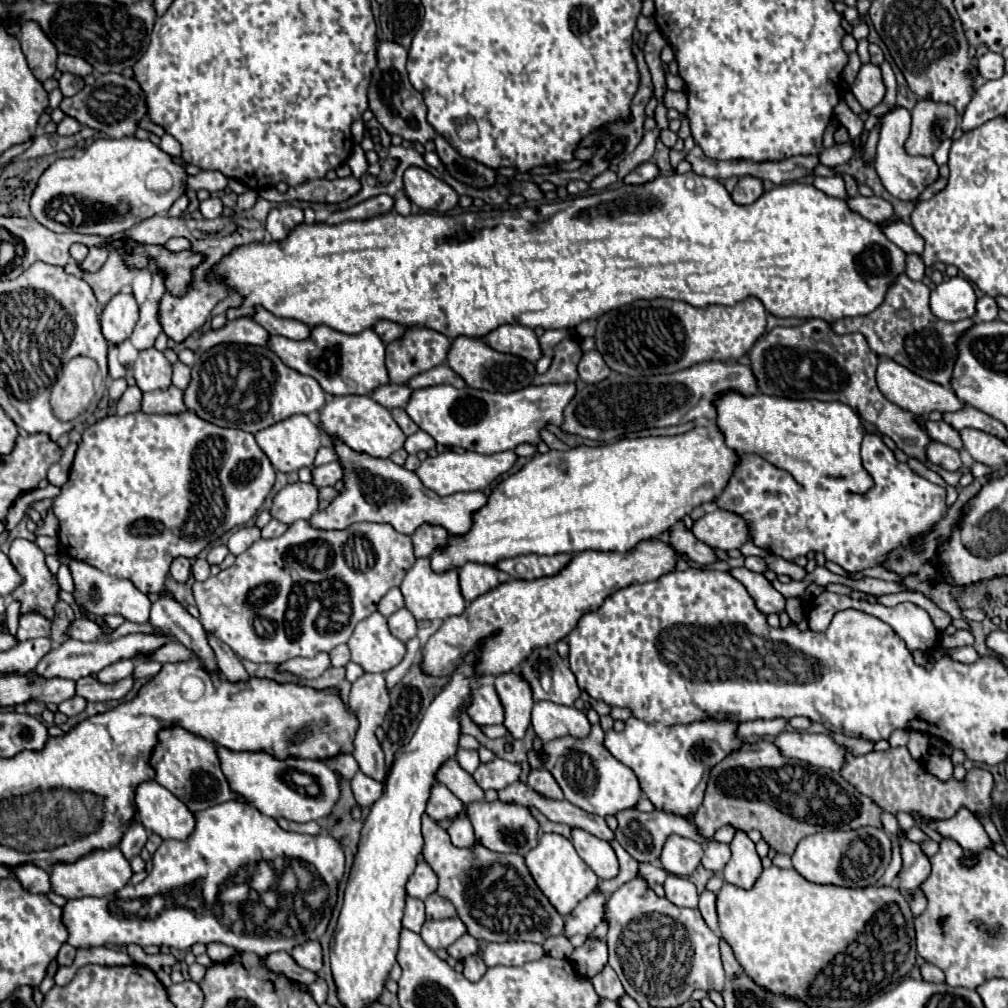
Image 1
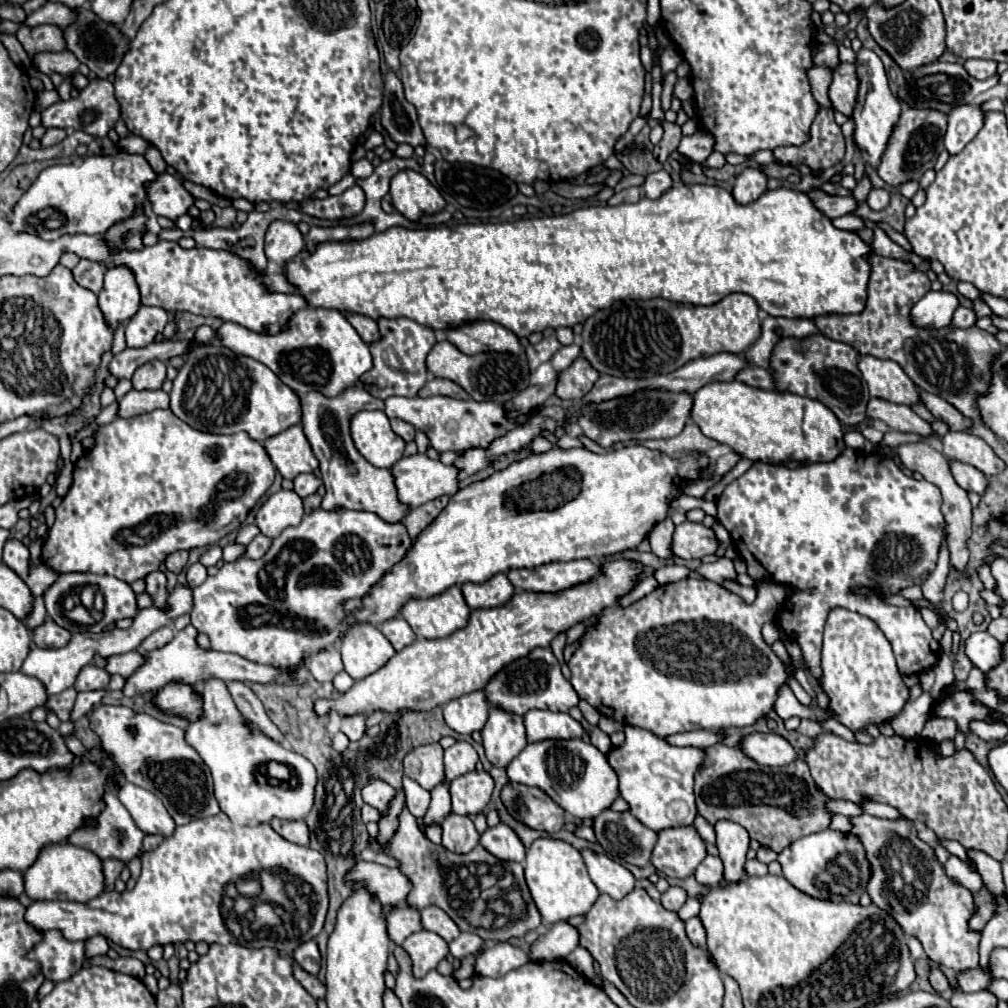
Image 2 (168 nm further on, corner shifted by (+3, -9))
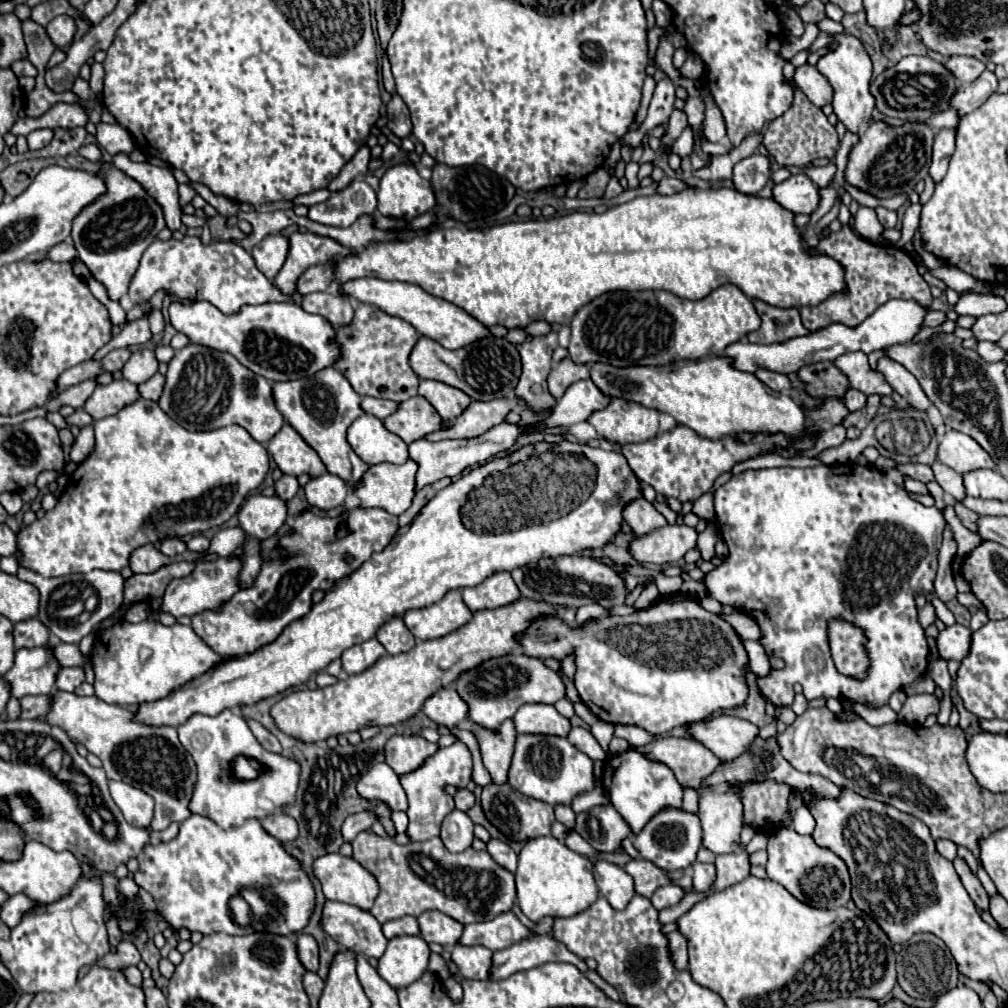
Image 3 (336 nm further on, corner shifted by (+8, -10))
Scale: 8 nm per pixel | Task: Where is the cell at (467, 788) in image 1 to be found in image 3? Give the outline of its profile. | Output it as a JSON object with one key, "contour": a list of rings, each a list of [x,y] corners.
{"contour":[[[394,735],[388,739],[384,755],[386,755],[386,763],[398,775],[406,775],[406,773],[412,773],[418,767],[422,767],[426,763],[426,759],[430,759],[436,751],[438,751],[438,745],[426,741],[424,737]]]}

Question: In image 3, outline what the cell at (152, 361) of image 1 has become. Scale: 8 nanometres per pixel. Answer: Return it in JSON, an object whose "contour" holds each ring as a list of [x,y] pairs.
{"contour":[[[142,349],[142,351],[132,353],[132,357],[128,359],[128,363],[122,369],[124,379],[134,385],[146,383],[156,371],[158,371],[158,361],[154,357],[154,351],[150,351],[150,349]]]}

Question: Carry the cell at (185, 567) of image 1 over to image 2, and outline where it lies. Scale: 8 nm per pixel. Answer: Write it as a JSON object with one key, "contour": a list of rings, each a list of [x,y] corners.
{"contour":[[[177,550],[177,552],[171,552],[167,558],[165,558],[165,564],[171,572],[181,572],[187,564],[187,552],[185,550]]]}

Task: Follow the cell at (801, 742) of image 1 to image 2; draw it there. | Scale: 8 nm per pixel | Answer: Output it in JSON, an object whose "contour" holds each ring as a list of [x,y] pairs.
{"contour":[[[751,732],[743,736],[739,750],[763,766],[785,766],[797,758],[791,744],[773,732]]]}

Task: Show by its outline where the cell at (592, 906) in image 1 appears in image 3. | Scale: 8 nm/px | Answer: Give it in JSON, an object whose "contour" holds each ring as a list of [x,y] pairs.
{"contour":[[[534,935],[532,939],[524,939],[524,943],[516,943],[516,947],[506,947],[504,951],[496,951],[490,979],[506,979],[516,971],[532,969],[532,967],[544,965],[548,961],[566,961],[566,963],[576,965],[610,999],[620,1001],[620,993],[614,987],[604,983],[596,971],[588,971],[586,963],[580,957],[572,955],[572,951],[568,951],[568,947],[564,947],[564,943],[556,941],[552,935]]]}

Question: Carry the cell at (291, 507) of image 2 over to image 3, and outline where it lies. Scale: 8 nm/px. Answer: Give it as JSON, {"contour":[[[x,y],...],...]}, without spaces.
{"contour":[[[252,495],[238,511],[238,519],[248,537],[268,539],[268,535],[276,535],[280,523],[288,519],[288,507],[282,499],[276,499],[276,495]]]}

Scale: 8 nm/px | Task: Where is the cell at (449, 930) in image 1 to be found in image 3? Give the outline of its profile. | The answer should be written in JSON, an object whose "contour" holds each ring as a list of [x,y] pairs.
{"contour":[[[402,935],[388,941],[386,953],[378,959],[378,973],[394,989],[406,987],[428,969],[430,947],[422,937]]]}

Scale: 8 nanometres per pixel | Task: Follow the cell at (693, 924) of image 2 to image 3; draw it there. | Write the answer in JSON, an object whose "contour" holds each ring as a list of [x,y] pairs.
{"contour":[[[672,931],[668,933],[668,943],[670,943],[670,951],[672,951],[672,959],[676,969],[686,969],[688,967],[688,939],[680,933],[680,931]]]}

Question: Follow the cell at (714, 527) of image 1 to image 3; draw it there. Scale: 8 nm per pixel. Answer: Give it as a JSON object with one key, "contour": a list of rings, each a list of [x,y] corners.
{"contour":[[[666,525],[630,543],[630,553],[642,563],[670,565],[680,561],[686,551],[694,549],[698,541],[696,529],[688,525]]]}

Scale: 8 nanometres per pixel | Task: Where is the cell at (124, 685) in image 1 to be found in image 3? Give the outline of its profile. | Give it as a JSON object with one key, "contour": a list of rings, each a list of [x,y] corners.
{"contour":[[[52,695],[24,697],[20,703],[22,703],[22,717],[36,719],[36,717],[44,717],[48,713],[48,703],[52,703]]]}

